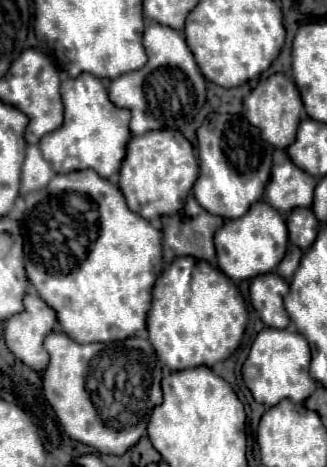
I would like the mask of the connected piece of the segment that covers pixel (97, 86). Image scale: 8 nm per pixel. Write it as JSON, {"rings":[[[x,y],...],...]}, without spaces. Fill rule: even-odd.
{"rings":[[[81,73],[75,79],[63,81],[61,97],[65,105],[65,123],[59,129],[43,135],[39,141],[45,161],[51,163],[55,173],[95,169],[105,179],[117,173],[123,161],[123,149],[131,137],[129,113],[111,105],[105,83],[91,73]]]}

